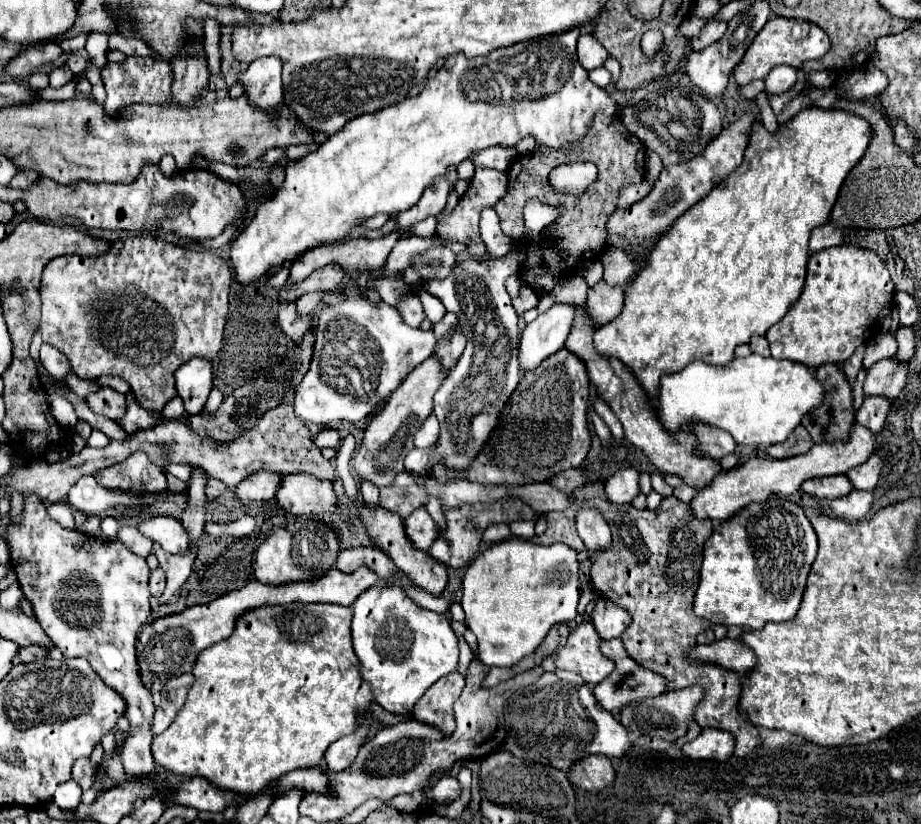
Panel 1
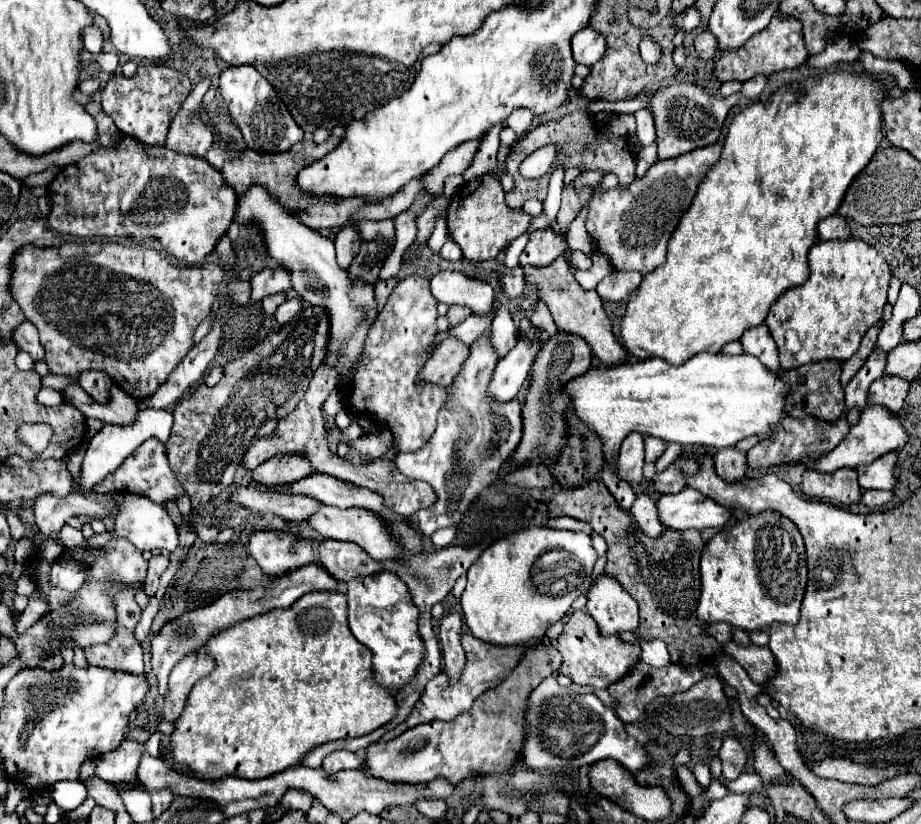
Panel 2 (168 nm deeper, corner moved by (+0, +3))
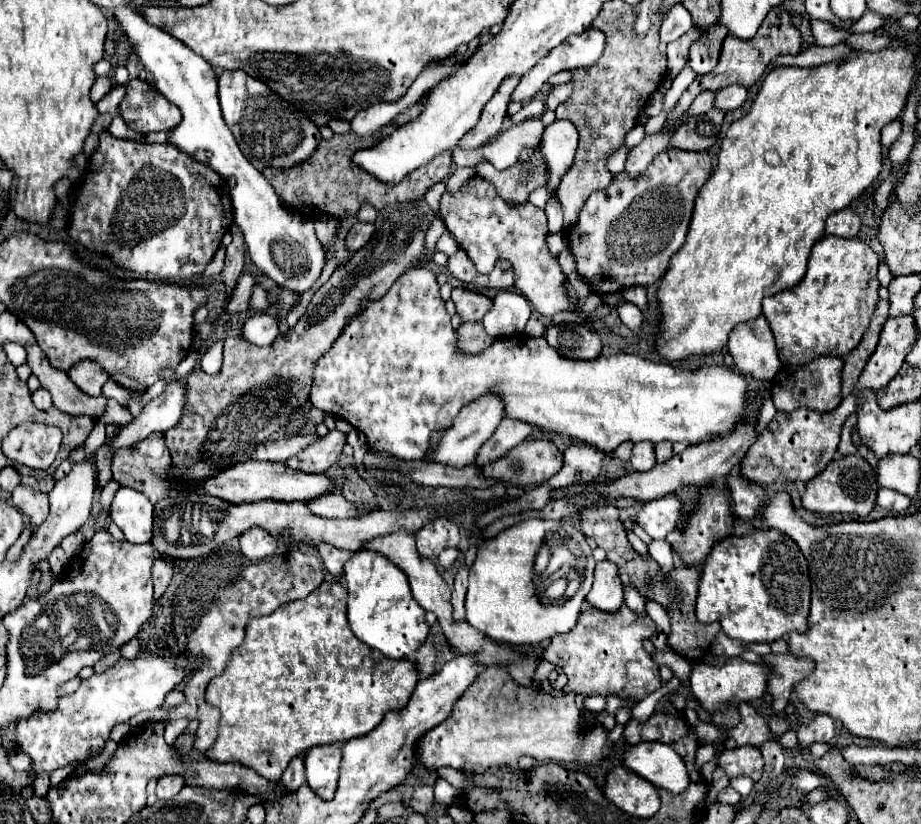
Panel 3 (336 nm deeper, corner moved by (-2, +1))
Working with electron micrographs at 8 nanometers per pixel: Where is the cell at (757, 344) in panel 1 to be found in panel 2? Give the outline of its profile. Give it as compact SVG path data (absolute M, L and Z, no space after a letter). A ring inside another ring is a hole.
M762 323L754 329L748 329L742 337L740 337L742 349L748 355L754 355L756 359L762 361L764 367L768 367L768 371L778 371L780 369L780 361L778 361L778 349L776 343L768 331L768 327Z

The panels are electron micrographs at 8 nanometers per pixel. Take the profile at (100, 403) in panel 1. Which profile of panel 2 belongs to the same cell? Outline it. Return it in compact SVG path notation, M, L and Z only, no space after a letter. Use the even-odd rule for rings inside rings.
M84 371L78 375L78 383L92 399L96 399L98 403L106 403L112 379L104 371Z

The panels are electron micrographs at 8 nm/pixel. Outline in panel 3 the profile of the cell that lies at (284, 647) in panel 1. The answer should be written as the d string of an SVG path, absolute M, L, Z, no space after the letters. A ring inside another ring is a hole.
M324 581L308 597L296 599L296 601L288 603L288 605L280 607L280 611L274 611L268 617L262 617L262 619L258 617L258 619L250 619L248 621L244 643L236 651L232 651L232 659L226 665L226 673L222 673L220 677L214 677L208 683L208 687L206 687L206 695L204 695L206 701L210 701L210 705L216 707L216 709L220 709L220 713L222 713L216 743L206 751L206 757L212 759L212 761L216 761L216 763L234 761L234 763L240 763L244 767L254 769L262 777L272 777L274 781L278 781L282 777L284 769L288 767L290 759L296 757L298 753L302 753L302 751L306 751L310 747L316 747L316 745L346 743L346 741L350 741L354 737L364 737L370 731L374 731L382 723L382 719L384 719L384 715L388 711L400 711L400 709L404 709L404 705L408 703L408 699L410 699L410 695L412 695L418 679L420 677L416 677L416 669L412 669L412 661L408 661L408 659L404 659L404 661L392 661L392 659L384 657L380 651L370 649L360 639L354 637L354 633L350 631L348 619L346 619L346 589L338 581Z

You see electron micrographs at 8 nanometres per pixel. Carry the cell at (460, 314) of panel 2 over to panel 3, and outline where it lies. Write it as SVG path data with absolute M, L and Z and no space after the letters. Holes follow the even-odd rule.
M462 287L452 289L452 301L462 321L480 321L480 317L492 305L492 299L488 299L486 295L480 295L470 289L462 289Z

